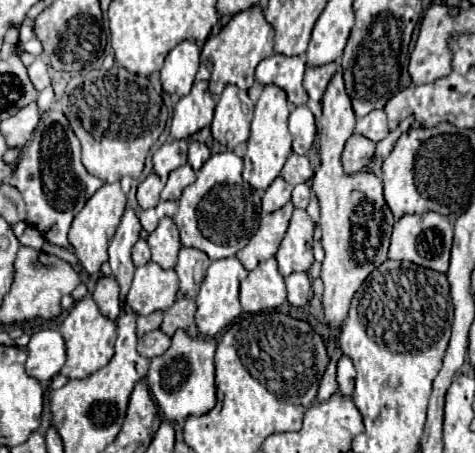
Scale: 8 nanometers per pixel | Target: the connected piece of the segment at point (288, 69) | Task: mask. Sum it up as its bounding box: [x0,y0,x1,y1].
[255,54,309,106]

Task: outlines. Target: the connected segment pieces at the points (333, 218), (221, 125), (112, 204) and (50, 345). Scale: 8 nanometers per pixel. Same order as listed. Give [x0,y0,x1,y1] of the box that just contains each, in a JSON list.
[[313,72,387,328],[211,86,253,150],[69,182,127,274],[25,330,65,382]]

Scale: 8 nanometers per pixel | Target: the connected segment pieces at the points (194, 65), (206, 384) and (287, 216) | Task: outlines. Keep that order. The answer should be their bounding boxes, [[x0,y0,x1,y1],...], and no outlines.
[[161,40,199,94],[147,330,215,424],[235,204,293,270]]

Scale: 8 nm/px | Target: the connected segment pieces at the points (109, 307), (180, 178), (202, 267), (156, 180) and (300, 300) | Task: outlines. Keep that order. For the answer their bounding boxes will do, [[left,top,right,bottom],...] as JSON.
[[93,276,121,320],[161,164,195,200],[175,248,211,298],[137,174,163,208],[285,272,311,306]]

